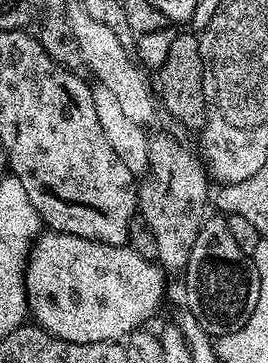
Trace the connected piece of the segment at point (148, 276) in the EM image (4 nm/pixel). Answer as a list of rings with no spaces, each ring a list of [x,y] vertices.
[[[43,230],[35,238],[34,246],[30,249],[30,258],[26,261],[26,298],[32,301],[32,315],[35,315],[37,326],[57,337],[73,343],[113,343],[125,340],[127,335],[139,330],[145,319],[154,315],[154,310],[162,303],[162,294],[166,291],[166,279],[161,266],[157,262],[140,257],[129,245],[115,245],[112,243],[97,243],[94,239],[85,239],[75,235],[64,235],[61,231]]]

